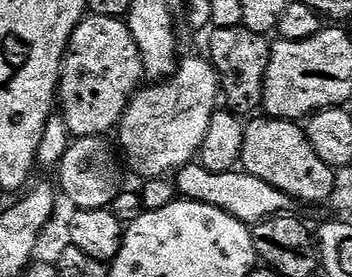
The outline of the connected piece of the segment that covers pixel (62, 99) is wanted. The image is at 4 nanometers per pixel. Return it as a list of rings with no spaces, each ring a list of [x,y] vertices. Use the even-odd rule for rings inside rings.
[[[85,16],[68,40],[68,50],[64,53],[64,61],[60,65],[58,109],[69,134],[73,138],[111,134],[111,129],[113,132],[124,118],[128,103],[143,77],[144,64],[138,55],[138,43],[134,43],[134,35],[130,35],[128,30],[127,20]]]

